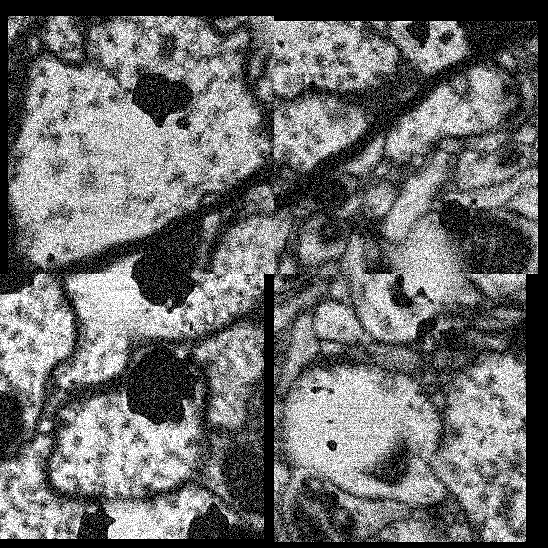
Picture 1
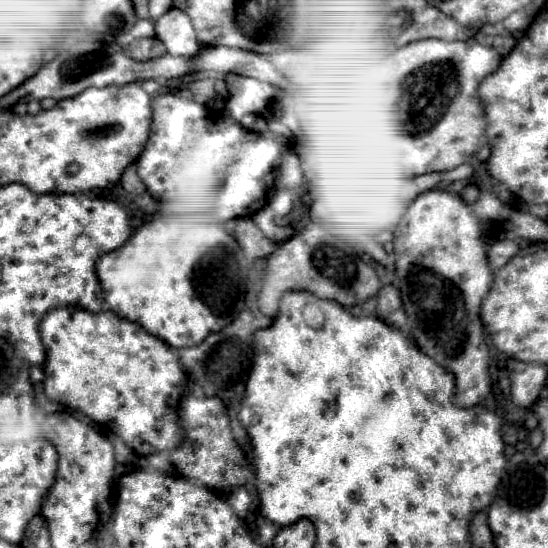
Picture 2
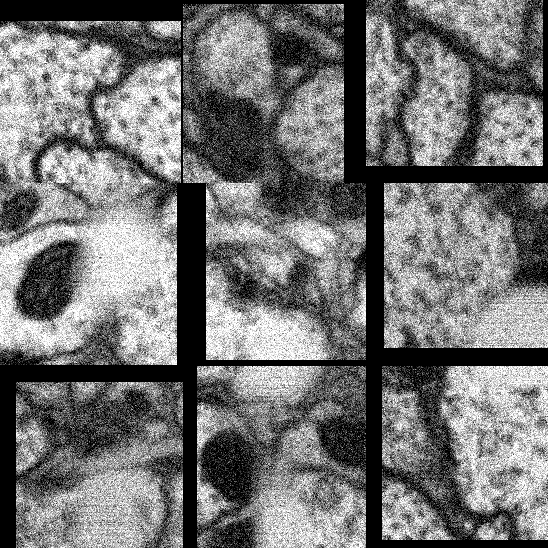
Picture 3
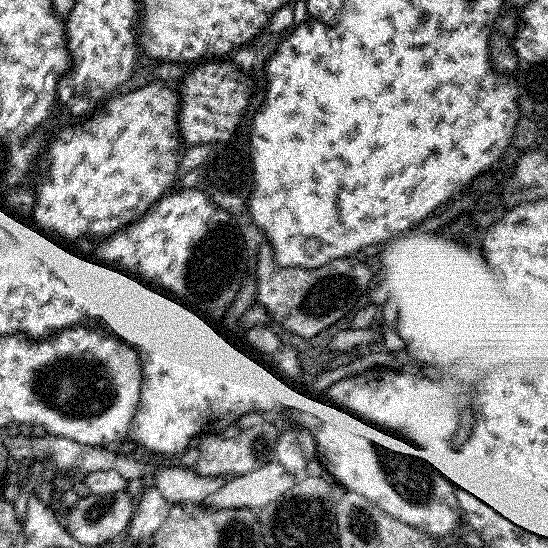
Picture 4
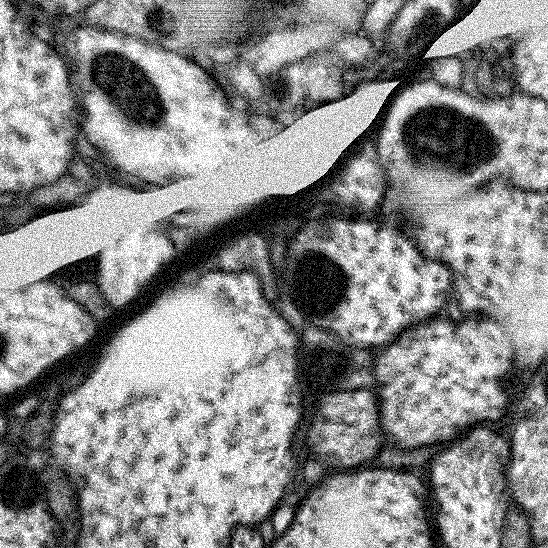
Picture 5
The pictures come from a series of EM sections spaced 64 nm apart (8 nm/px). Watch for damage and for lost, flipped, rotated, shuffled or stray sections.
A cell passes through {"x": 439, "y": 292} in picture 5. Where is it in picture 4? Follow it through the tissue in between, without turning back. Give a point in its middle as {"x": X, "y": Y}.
{"x": 176, "y": 268}

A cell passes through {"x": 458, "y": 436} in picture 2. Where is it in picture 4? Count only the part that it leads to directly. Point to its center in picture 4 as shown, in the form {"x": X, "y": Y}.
{"x": 364, "y": 133}

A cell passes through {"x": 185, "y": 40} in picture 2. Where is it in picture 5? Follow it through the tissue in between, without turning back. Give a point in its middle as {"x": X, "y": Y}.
{"x": 390, "y": 0}

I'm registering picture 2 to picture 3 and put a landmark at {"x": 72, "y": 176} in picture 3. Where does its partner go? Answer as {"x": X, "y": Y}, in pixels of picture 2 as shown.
{"x": 74, "y": 338}

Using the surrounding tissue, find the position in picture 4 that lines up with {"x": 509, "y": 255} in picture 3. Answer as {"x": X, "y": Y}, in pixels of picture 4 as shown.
{"x": 513, "y": 109}

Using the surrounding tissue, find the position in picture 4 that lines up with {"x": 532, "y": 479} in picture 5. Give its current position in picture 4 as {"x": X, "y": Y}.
{"x": 39, "y": 48}

